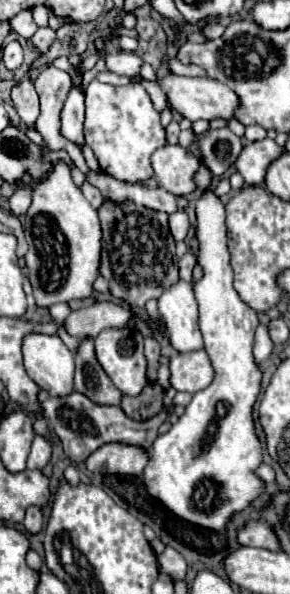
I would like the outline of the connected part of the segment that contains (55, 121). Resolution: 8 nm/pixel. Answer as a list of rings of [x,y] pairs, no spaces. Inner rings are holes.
[[[49,66],[37,76],[35,88],[41,100],[41,116],[35,122],[35,130],[43,136],[43,142],[45,142],[43,156],[47,158],[55,150],[67,150],[75,166],[87,176],[91,168],[87,166],[83,152],[79,150],[77,144],[61,136],[61,108],[65,104],[65,96],[73,88],[71,76],[55,66]]]

